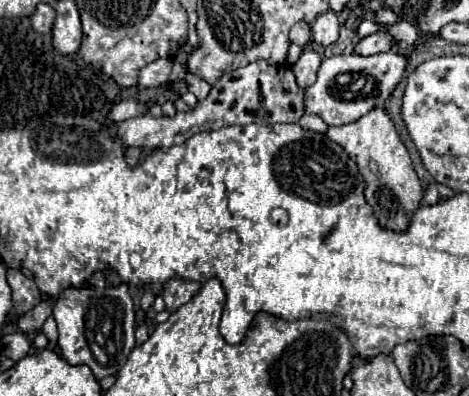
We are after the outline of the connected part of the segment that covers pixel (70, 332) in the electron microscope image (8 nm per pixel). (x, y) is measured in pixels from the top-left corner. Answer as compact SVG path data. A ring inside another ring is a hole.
M92 273L82 287L68 287L54 305L58 323L58 347L62 357L72 365L88 365L98 379L116 375L134 349L134 307L126 283L110 285L106 275Z

